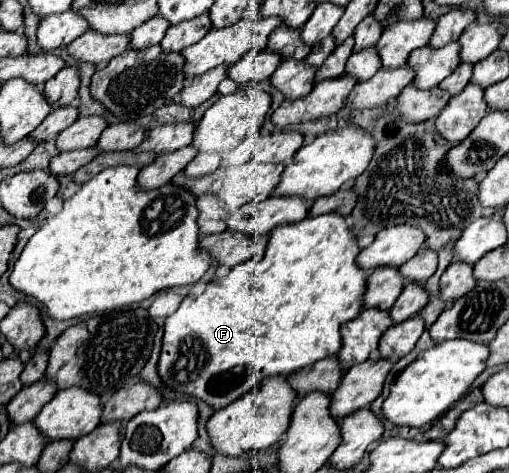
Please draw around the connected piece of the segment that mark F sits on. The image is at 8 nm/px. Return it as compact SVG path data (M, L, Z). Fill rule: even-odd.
M341 214L307 216L301 222L281 224L271 232L263 258L245 260L225 278L213 280L199 296L187 296L165 322L159 376L167 388L193 394L219 408L229 406L269 376L289 376L341 350L341 324L355 320L363 310L367 272L357 266L357 236Z

